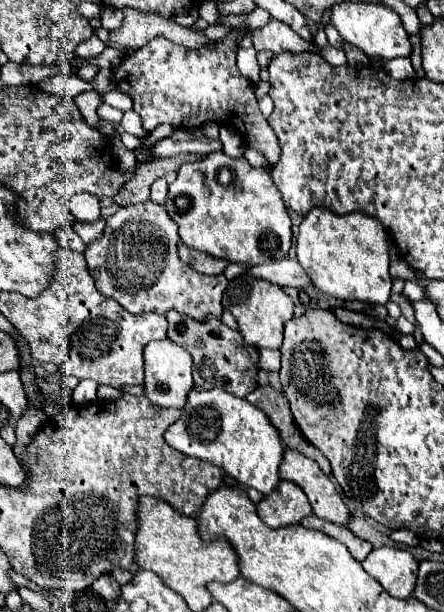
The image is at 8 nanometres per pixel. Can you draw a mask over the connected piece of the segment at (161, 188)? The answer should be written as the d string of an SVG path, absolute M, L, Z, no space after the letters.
M160 178L152 184L150 188L150 200L156 202L156 204L164 204L166 200L166 194L168 194L168 184L166 184L166 178Z

